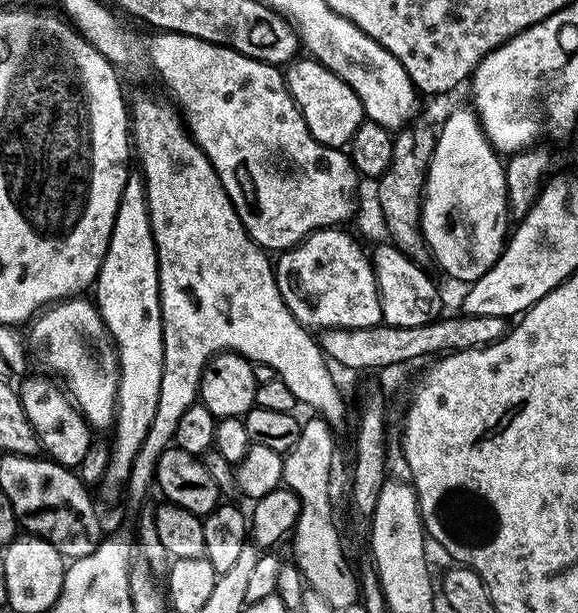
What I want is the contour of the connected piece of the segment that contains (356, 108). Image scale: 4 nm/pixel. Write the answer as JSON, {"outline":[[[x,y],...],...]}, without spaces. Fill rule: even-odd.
{"outline":[[[298,58],[285,69],[286,85],[312,134],[321,144],[333,148],[349,145],[352,134],[363,122],[360,98],[332,70],[313,58]]]}

